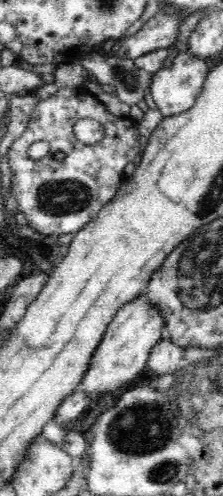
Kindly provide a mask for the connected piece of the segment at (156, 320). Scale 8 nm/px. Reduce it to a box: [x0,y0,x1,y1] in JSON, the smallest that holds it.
[79,290,165,398]

